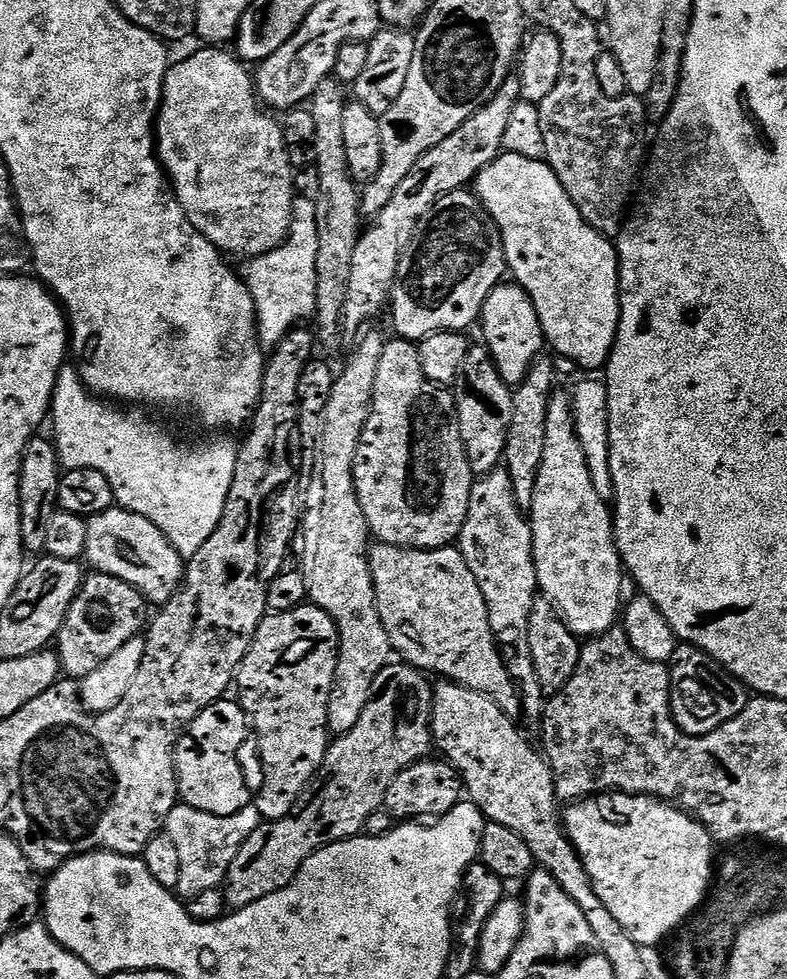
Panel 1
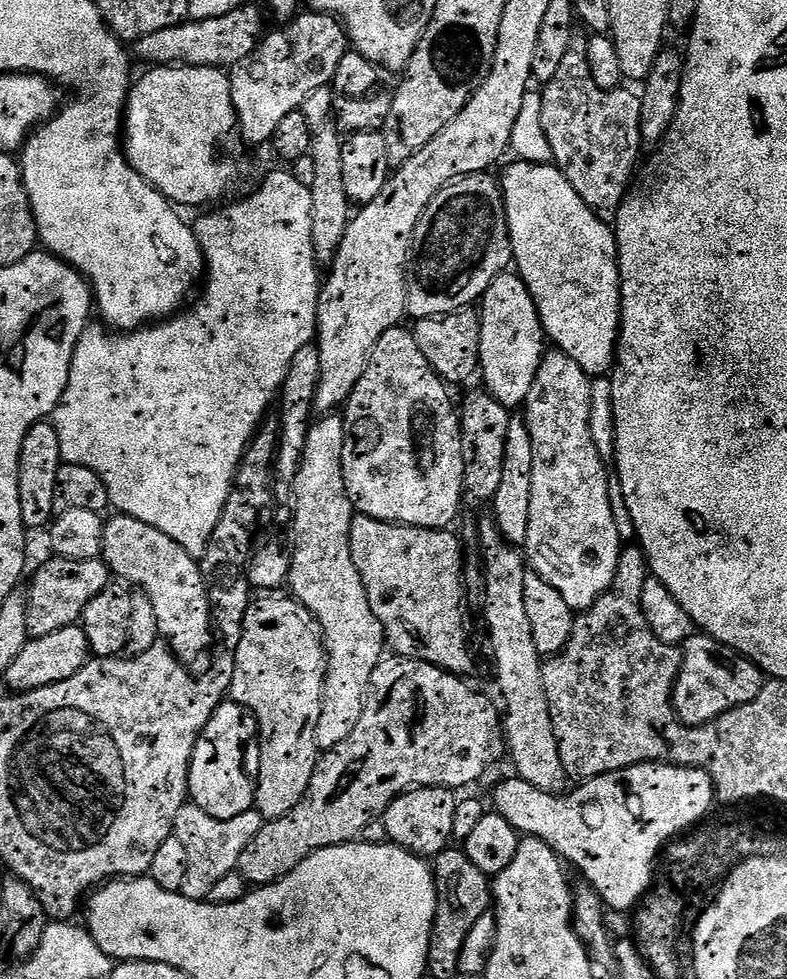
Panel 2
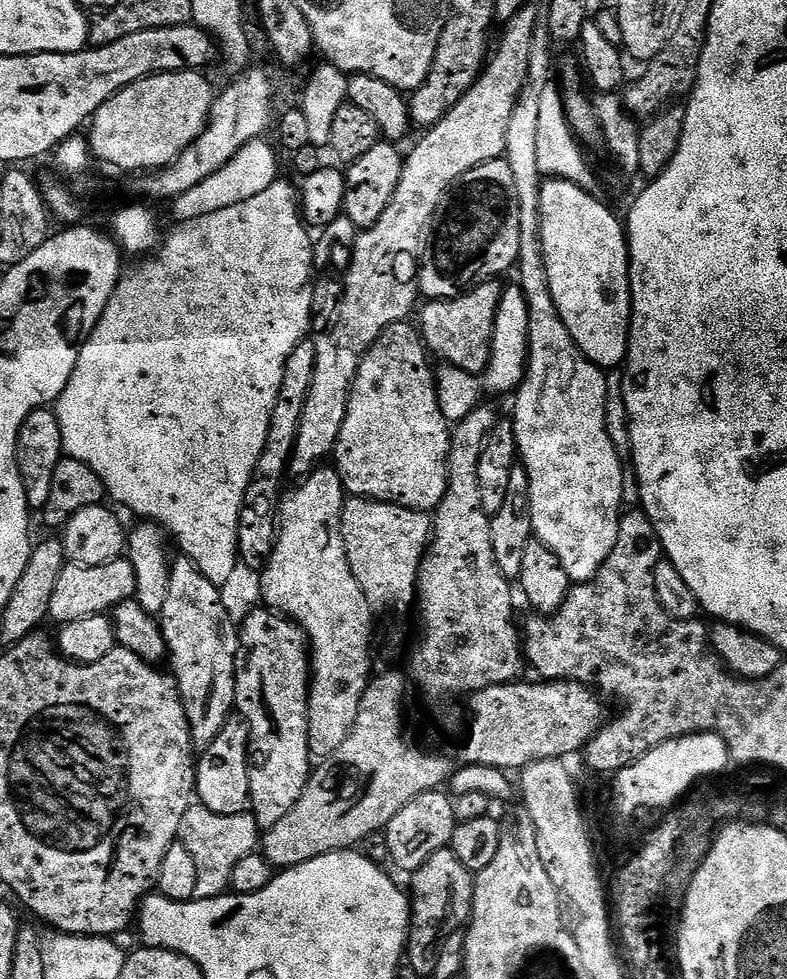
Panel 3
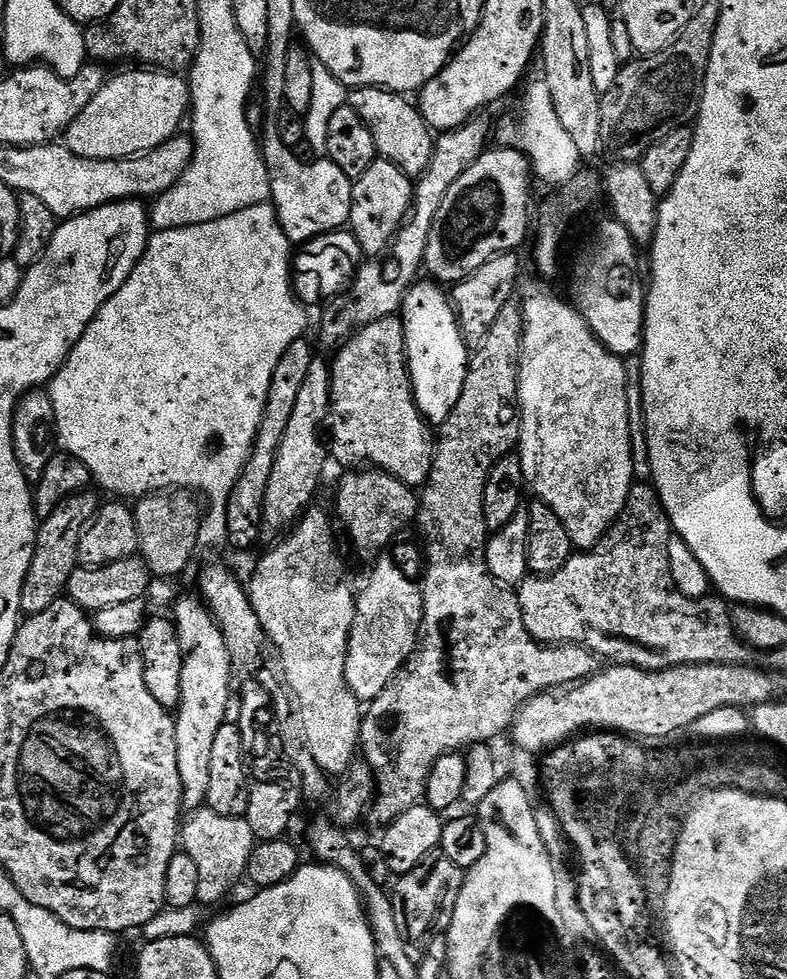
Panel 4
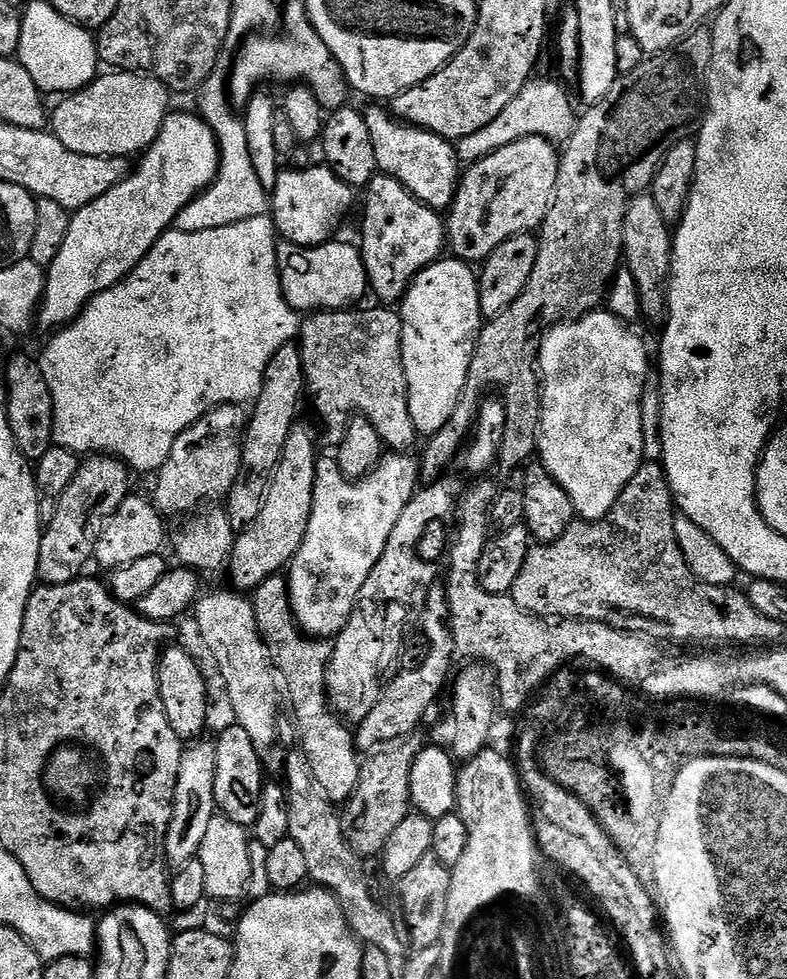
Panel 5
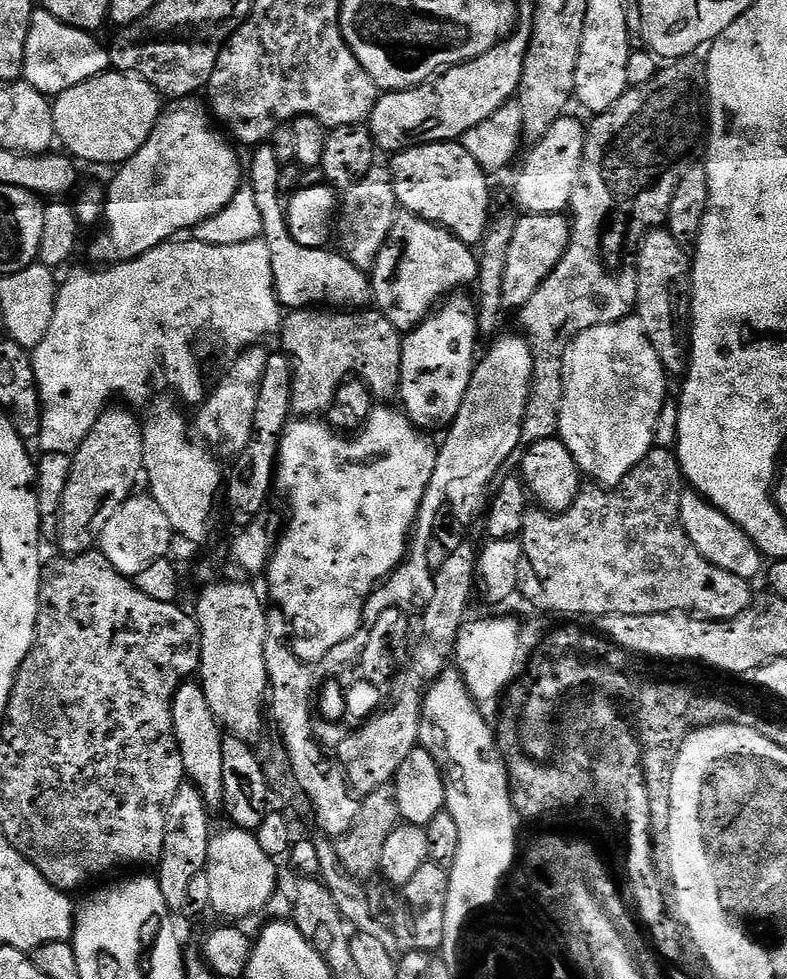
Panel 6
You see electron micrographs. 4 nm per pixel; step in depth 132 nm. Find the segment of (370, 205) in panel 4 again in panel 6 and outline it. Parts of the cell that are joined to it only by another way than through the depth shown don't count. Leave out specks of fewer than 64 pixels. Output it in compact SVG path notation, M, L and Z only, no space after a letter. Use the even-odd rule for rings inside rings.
M401 211L370 270L372 304L401 334L407 334L429 317L439 296L444 298L464 290L467 284L475 285L479 269L477 253L447 228Z

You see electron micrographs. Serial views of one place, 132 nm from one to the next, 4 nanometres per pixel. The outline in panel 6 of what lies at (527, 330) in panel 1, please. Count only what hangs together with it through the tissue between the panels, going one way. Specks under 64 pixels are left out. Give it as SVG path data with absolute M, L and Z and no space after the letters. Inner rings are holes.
M458 294L439 305L414 331L403 337L399 397L413 424L427 432L447 429L457 416L476 365L477 330L473 301Z

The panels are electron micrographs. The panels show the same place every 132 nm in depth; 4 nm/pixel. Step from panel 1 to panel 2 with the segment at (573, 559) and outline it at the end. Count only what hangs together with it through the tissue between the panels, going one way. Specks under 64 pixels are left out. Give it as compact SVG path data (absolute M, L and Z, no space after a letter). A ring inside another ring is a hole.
M548 350L545 351L544 356L541 358L541 366L537 372L537 377L534 378L533 389L530 390L526 403L526 419L532 445L534 446L534 486L530 486L530 534L526 538L523 547L526 549L526 560L531 571L538 573L546 582L550 582L550 586L554 586L554 590L558 590L558 594L562 594L562 598L566 598L566 604L574 612L592 608L596 600L611 587L616 577L622 551L617 523L614 520L614 510L611 509L613 485L608 484L610 468L603 457L600 456L598 446L594 442L594 436L591 434L592 383L590 377L582 370L582 366L578 366L578 362L574 362L574 358L570 358L565 352L559 350Z

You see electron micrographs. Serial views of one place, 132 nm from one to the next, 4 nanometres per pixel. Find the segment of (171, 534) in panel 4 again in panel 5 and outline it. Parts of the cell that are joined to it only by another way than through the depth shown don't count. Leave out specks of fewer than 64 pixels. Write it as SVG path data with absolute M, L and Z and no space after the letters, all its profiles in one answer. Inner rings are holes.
M230 404L212 408L198 422L194 422L174 442L168 460L155 473L156 489L150 494L150 501L164 518L187 517L203 509L207 500L219 501L227 496L234 478L238 476L242 458L242 416Z

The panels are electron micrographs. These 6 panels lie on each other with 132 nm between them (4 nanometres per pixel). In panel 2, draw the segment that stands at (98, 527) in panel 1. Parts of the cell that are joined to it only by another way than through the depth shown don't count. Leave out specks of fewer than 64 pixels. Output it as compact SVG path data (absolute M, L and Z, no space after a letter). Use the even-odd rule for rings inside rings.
M116 514L113 517L112 521L109 519L104 525L102 559L108 565L109 573L127 582L133 589L143 590L150 597L154 614L158 617L161 637L185 666L192 666L195 660L203 658L204 651L211 646L212 632L214 636L212 601L208 598L208 584L204 581L200 560L182 550L182 546L178 546L174 538L162 534L162 530L154 530L154 526L146 526L146 522L138 522L138 518L130 518L123 514Z

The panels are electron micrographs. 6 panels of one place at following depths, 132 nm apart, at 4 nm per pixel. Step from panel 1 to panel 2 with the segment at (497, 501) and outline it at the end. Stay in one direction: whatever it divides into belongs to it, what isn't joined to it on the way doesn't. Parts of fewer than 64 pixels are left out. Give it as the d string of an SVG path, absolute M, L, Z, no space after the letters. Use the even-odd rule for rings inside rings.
M487 519L480 524L486 590L484 614L488 622L488 636L492 639L492 656L496 659L496 680L504 695L502 722L506 727L506 746L510 751L510 760L512 756L516 763L515 775L519 779L530 782L530 786L538 786L538 790L560 794L569 787L570 777L562 764L558 738L550 722L550 706L546 702L546 686L542 682L542 655L535 648L530 618L525 610L528 566L521 551L501 535L495 521Z

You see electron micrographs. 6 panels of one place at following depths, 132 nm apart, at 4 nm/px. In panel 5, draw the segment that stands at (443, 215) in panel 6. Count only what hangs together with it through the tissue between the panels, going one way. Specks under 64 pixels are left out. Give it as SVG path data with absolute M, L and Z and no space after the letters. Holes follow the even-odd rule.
M365 107L363 113L366 127L370 130L370 142L374 142L377 169L383 175L400 180L408 193L426 206L447 209L456 196L456 186L462 175L462 165L456 158L455 147L438 134L425 132L422 128L414 128L393 118L387 107L376 107L380 108Z

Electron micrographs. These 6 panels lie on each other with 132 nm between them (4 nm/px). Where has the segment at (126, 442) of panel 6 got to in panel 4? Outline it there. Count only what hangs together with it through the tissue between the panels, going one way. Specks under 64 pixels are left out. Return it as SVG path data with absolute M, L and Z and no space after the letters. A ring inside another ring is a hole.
M92 490L79 492L76 496L66 498L66 502L59 504L39 525L36 533L36 549L30 562L30 570L26 574L26 582L22 586L20 610L25 617L40 614L46 606L54 606L56 600L61 599L68 591L70 574L81 563L80 540L84 531L96 518L98 503Z

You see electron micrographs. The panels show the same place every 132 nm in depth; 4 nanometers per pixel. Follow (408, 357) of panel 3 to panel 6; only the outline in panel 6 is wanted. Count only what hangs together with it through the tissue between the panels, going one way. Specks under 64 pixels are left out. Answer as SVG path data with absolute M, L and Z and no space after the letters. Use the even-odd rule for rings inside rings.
M313 306L301 308L299 310L292 310L283 317L282 327L278 333L278 340L281 340L282 351L285 356L292 362L292 393L290 394L290 402L292 403L292 416L296 418L316 418L321 414L327 413L329 409L335 405L336 391L338 386L344 383L349 378L359 378L367 384L368 389L371 390L373 397L380 398L380 396L395 397L400 391L400 375L402 374L402 352L403 339L402 334L397 328L390 323L381 312L375 310L325 310L320 306Z

